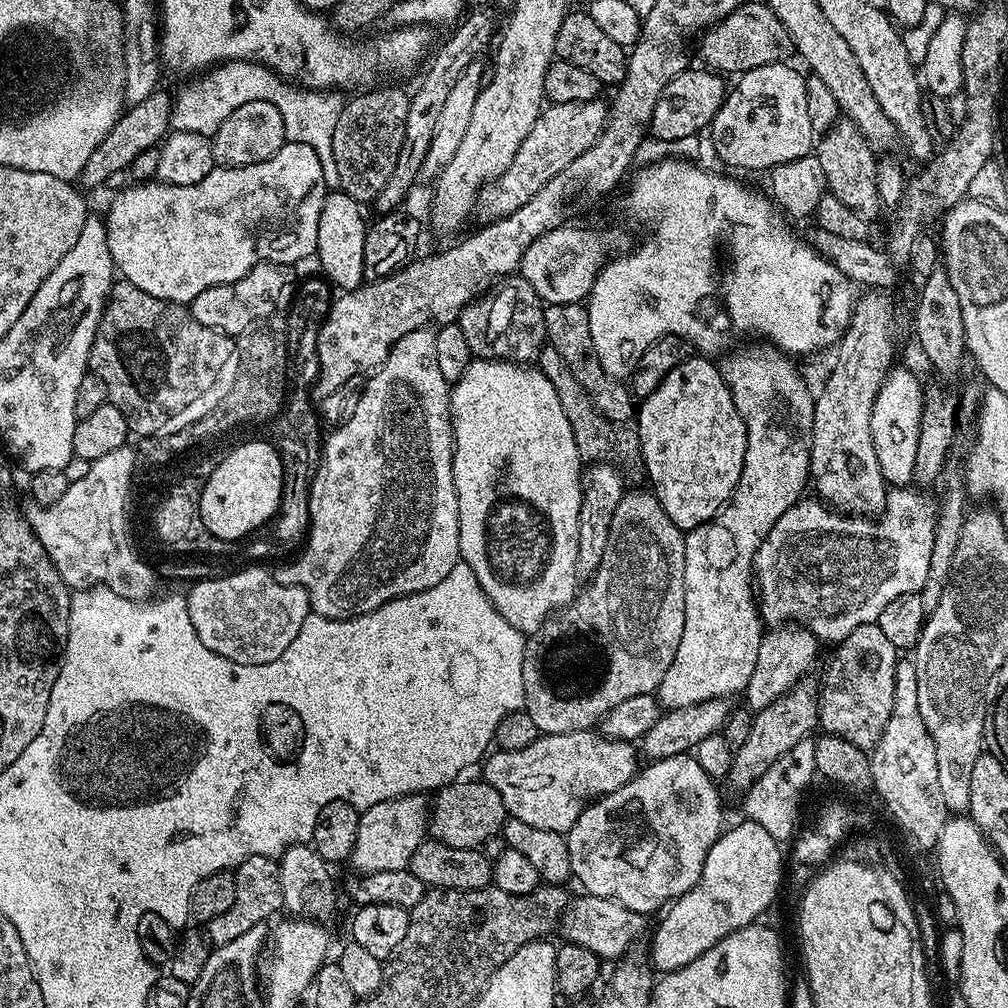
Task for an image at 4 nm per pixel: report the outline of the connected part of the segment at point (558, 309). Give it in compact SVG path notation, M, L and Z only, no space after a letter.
M583 303L579 304L549 304L544 309L544 321L546 322L546 340L554 350L558 350L558 354L562 354L562 359L566 361L566 366L570 366L574 378L578 378L578 382L582 385L582 390L586 390L586 394L590 394L590 398L598 406L598 410L606 418L610 418L610 422L615 424L628 424L630 420L630 412L628 416L628 403L634 400L629 385L623 379L606 374L606 370L602 370L602 358L598 358L598 350L594 350L594 338L590 338L590 318L588 317L588 309Z

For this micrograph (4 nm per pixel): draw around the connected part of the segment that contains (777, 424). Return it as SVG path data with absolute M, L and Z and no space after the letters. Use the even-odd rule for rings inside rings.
M752 342L749 348L738 348L723 357L722 371L734 398L734 406L738 406L738 414L742 414L742 422L746 426L746 458L738 486L727 504L713 520L687 529L684 538L686 618L682 642L658 689L658 699L668 710L694 706L708 699L732 698L735 692L743 693L747 689L750 674L754 674L754 662L758 662L762 635L760 609L754 595L752 563L758 546L762 546L774 522L778 522L778 518L782 518L790 506L801 500L805 495L804 487L810 484L810 450L816 405L813 389L808 389L807 382L800 377L796 369L797 361L789 353L781 352L776 345Z

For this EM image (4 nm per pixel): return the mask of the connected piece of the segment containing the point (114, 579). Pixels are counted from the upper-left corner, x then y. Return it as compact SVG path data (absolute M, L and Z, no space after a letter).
M125 446L106 454L106 458L92 461L90 474L85 474L78 482L68 485L66 494L54 502L54 506L33 507L33 512L27 513L33 532L37 533L52 560L52 565L58 570L64 583L72 590L83 590L89 586L103 586L114 590L120 596L131 600L146 600L153 595L152 587L158 583L158 577L153 568L146 566L142 558L135 559L129 543L128 532L124 522L124 496L128 491L128 475L132 469L131 447Z

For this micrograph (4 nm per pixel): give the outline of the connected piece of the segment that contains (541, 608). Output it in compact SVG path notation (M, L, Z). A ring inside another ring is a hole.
M473 359L472 364L466 366L466 374L462 374L462 378L458 378L451 385L450 395L452 398L452 465L454 466L454 490L458 494L460 559L463 563L470 566L470 570L474 570L474 578L478 578L478 586L482 586L486 598L490 598L490 602L496 607L498 614L502 614L502 618L506 618L506 622L510 622L510 626L514 626L519 632L535 634L539 632L549 616L559 612L561 608L567 608L578 595L578 577L576 575L576 563L578 562L578 514L582 506L584 489L582 487L582 461L578 454L578 446L574 446L574 430L570 430L570 422L566 422L566 413L562 410L562 402L558 402L558 394L554 394L554 386L550 386L550 378L546 378L546 374L542 374L539 367L536 366L525 366L511 360Z

